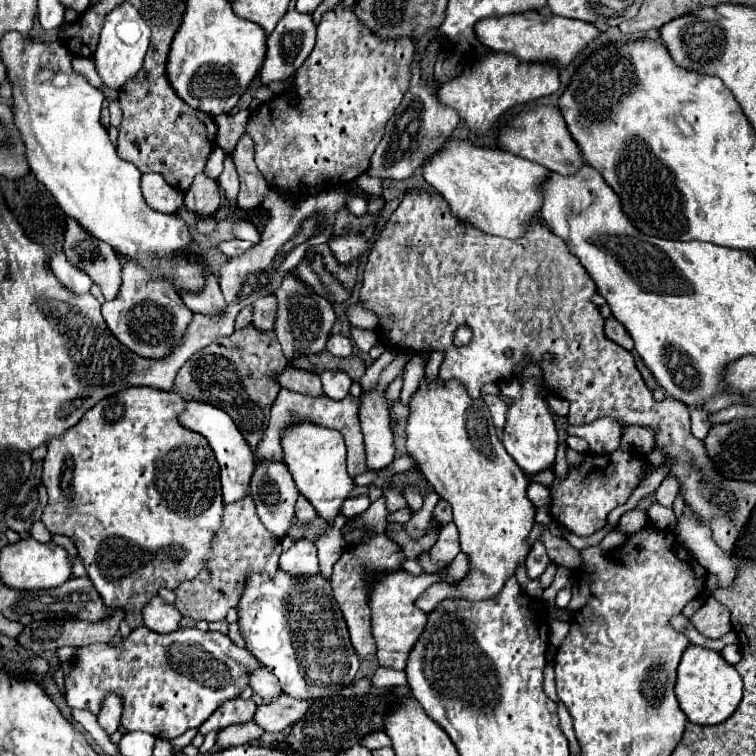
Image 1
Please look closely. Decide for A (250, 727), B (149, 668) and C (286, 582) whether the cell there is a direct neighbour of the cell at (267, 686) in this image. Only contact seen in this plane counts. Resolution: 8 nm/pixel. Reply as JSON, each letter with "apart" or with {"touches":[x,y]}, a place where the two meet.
{"A":"apart","B":{"touches":[247,672]},"C":{"touches":[274,677]}}

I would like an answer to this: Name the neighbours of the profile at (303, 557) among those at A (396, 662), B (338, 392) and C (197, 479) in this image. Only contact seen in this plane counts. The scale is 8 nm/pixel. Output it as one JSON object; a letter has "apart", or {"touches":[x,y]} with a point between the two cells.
{"A":"apart","B":"apart","C":"apart"}

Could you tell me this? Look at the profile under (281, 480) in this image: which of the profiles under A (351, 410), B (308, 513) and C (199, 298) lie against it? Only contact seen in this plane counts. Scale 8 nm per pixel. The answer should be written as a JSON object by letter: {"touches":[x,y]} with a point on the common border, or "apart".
{"A":{"touches":[266,459]},"B":{"touches":[294,505]},"C":"apart"}

